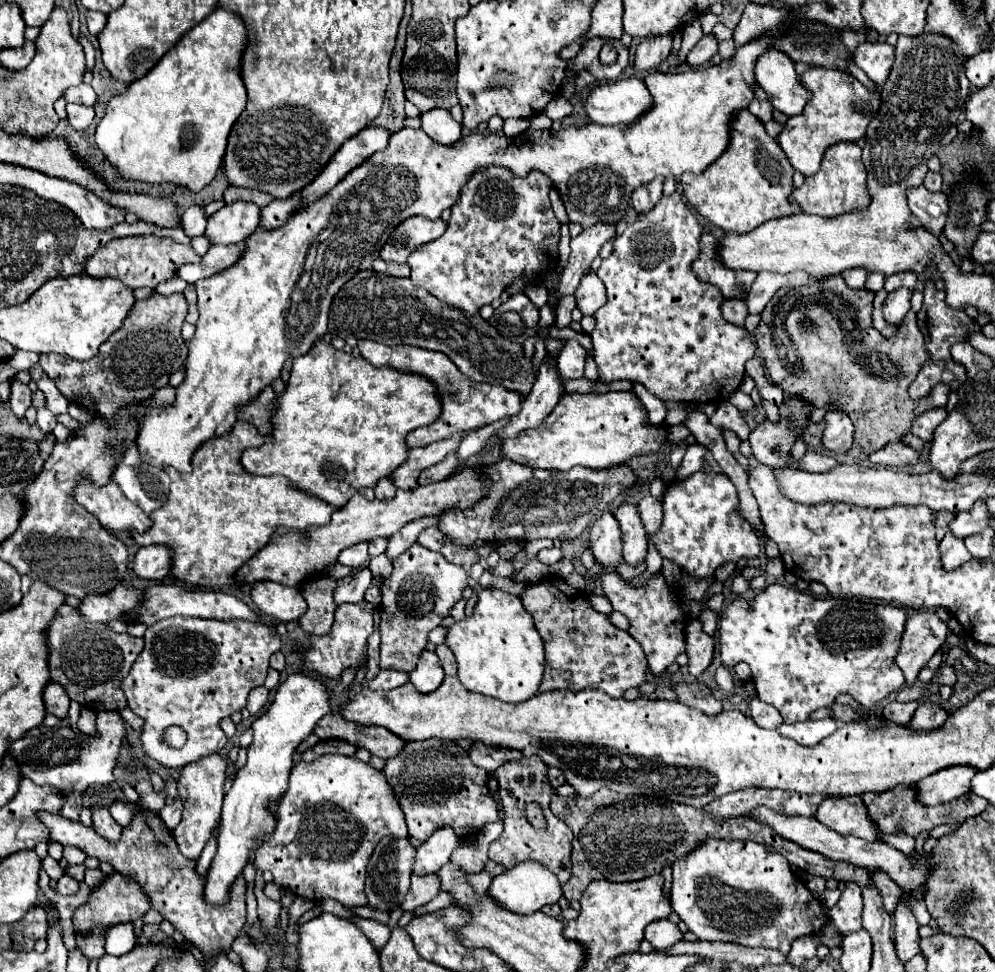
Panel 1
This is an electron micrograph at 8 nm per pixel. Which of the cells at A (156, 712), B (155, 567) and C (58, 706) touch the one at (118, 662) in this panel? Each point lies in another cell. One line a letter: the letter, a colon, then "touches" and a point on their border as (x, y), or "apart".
A: touches (129, 672)
B: apart
C: touches (63, 688)

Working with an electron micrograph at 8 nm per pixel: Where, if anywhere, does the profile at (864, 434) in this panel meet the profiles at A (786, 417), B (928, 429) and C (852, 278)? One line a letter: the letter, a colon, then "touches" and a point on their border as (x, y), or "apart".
A: touches (802, 397)
B: touches (923, 412)
C: touches (852, 287)

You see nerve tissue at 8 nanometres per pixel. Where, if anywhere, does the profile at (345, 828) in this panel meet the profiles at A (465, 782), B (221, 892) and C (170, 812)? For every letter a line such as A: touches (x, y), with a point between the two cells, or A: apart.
A: touches (396, 801)
B: touches (272, 810)
C: apart

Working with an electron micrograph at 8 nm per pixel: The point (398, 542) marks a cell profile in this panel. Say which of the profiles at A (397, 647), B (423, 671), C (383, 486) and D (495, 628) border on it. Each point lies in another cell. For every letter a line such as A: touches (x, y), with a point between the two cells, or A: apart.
A: touches (405, 550)
B: apart
C: apart
D: apart

